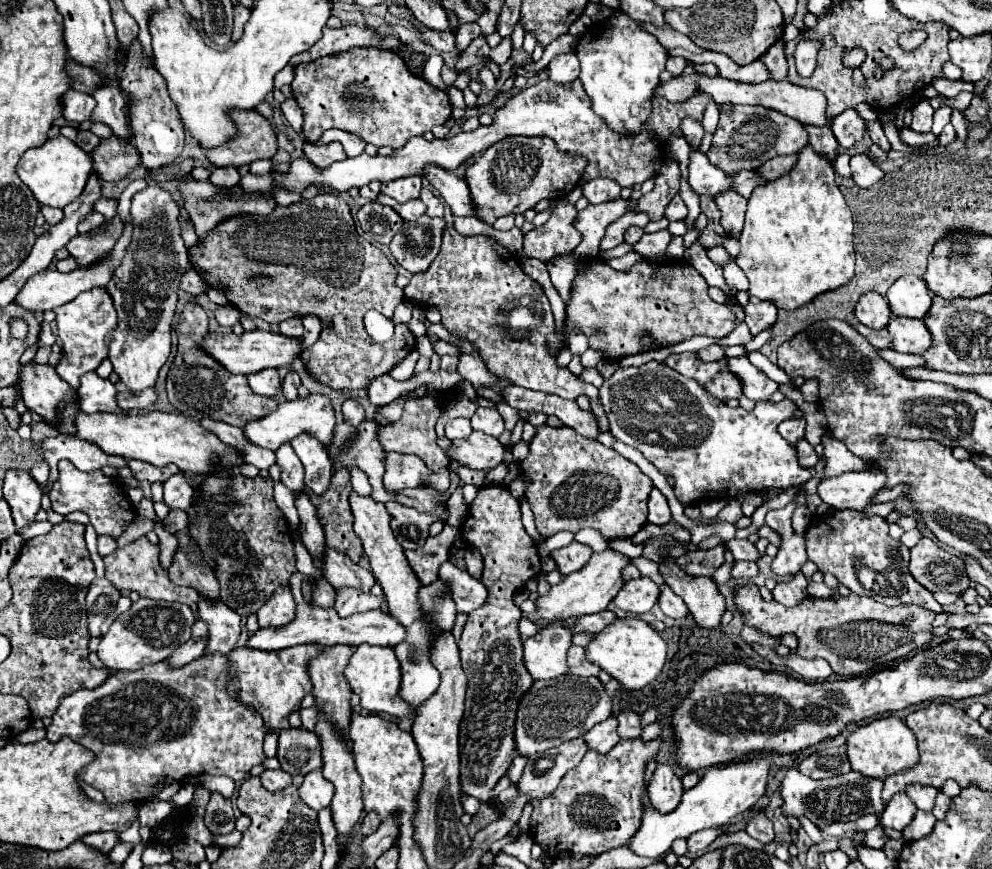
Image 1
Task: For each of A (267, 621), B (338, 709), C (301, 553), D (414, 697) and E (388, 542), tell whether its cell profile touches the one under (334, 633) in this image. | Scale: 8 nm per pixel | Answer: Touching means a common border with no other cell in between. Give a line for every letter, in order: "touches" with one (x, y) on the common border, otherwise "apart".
A: touches (294, 613)
B: touches (337, 644)
C: touches (301, 573)
D: touches (402, 639)
E: touches (394, 617)

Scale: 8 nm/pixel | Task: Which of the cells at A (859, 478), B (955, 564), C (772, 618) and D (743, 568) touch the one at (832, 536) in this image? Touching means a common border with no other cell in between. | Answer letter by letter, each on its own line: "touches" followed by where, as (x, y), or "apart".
A: touches (846, 508)
B: touches (913, 576)
C: touches (894, 605)
D: apart

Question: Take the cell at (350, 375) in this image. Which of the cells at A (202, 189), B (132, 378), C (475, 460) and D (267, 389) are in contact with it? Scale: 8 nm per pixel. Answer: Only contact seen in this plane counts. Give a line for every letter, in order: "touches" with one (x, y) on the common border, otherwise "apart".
A: touches (238, 214)
B: touches (188, 259)
C: apart
D: apart

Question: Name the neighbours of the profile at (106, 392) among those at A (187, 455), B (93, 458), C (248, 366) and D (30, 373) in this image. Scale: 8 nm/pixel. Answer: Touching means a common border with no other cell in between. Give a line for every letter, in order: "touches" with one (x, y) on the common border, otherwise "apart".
A: touches (99, 412)
B: apart
C: apart
D: touches (77, 401)

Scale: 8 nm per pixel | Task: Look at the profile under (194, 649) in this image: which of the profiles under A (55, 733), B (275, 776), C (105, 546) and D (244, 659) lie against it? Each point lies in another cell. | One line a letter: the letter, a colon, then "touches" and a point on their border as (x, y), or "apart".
A: touches (183, 665)
B: apart
C: apart
D: apart

